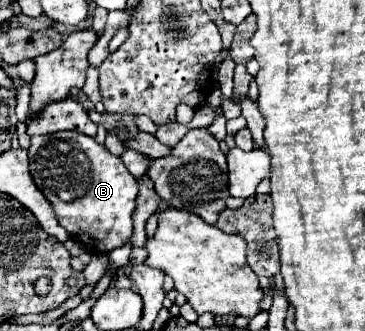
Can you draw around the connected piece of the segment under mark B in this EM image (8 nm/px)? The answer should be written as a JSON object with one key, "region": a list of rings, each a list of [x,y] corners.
{"region":[[[77,131],[35,135],[27,151],[35,185],[49,199],[57,221],[75,241],[97,253],[109,253],[131,239],[131,215],[139,187],[117,155],[111,155],[105,145]]]}

